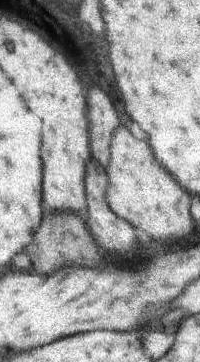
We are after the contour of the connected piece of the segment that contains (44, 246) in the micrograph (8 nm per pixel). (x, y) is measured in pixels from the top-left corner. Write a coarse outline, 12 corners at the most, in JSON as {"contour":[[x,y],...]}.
{"contour":[[76,213],[44,216],[26,248],[35,273],[102,268]]}

